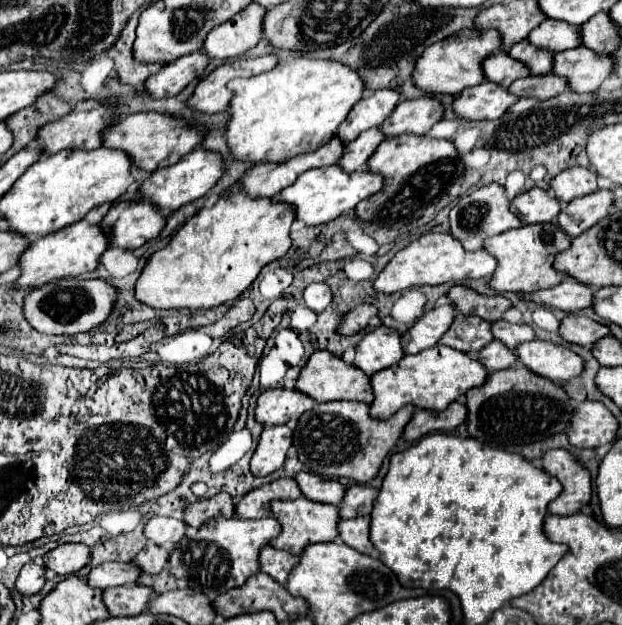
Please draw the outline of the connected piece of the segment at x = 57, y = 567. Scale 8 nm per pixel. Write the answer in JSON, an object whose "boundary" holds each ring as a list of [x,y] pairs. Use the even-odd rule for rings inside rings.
{"boundary":[[[60,544],[44,556],[44,566],[58,574],[76,574],[90,560],[90,548],[86,544]]]}

